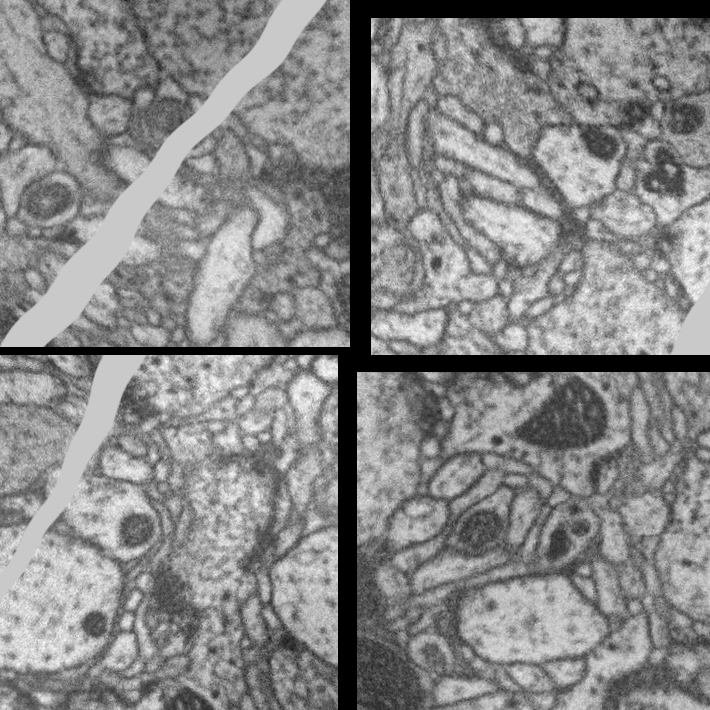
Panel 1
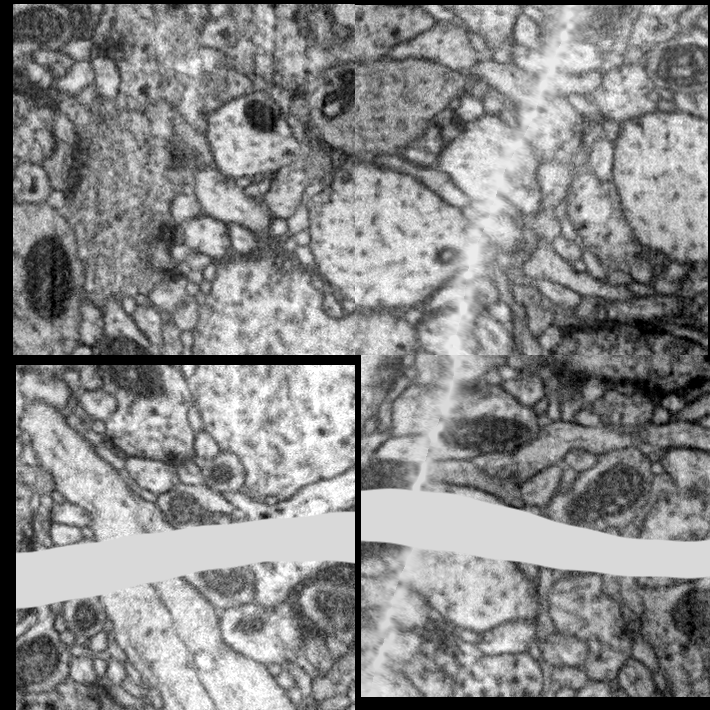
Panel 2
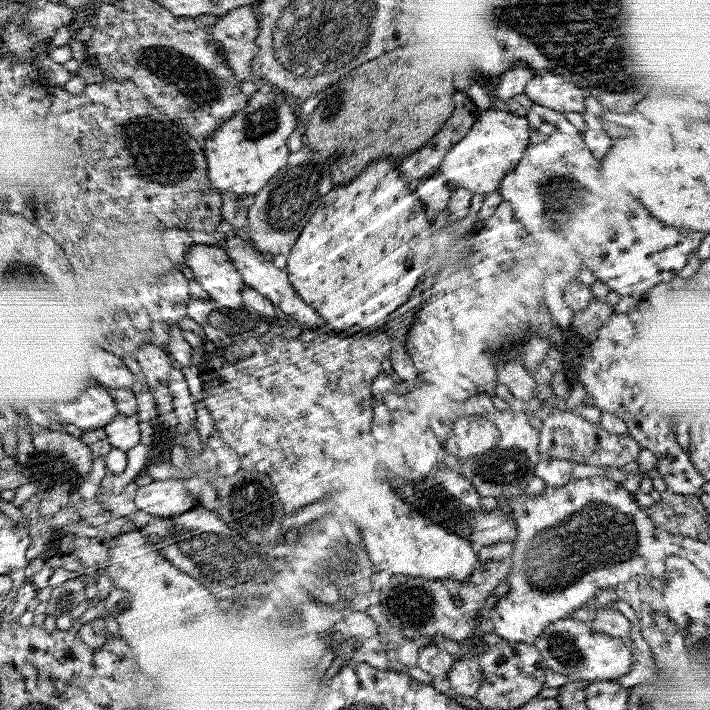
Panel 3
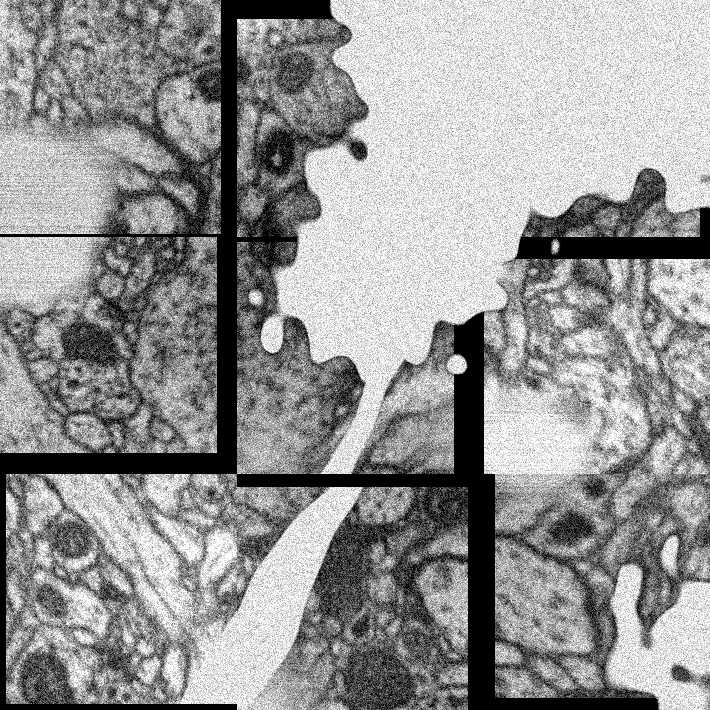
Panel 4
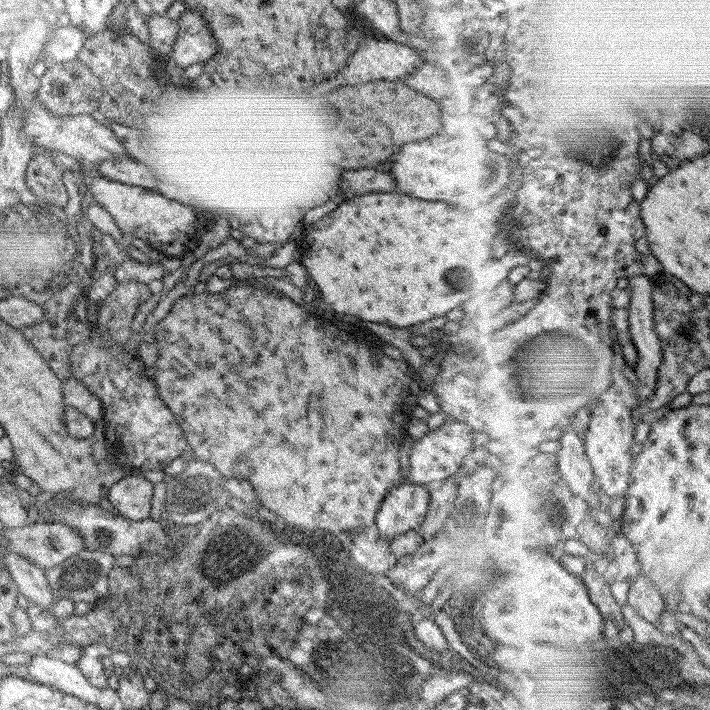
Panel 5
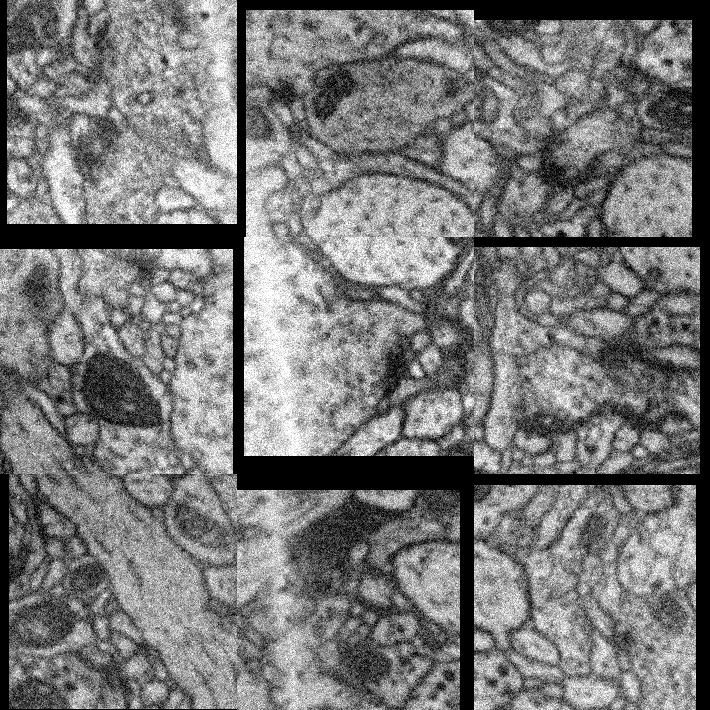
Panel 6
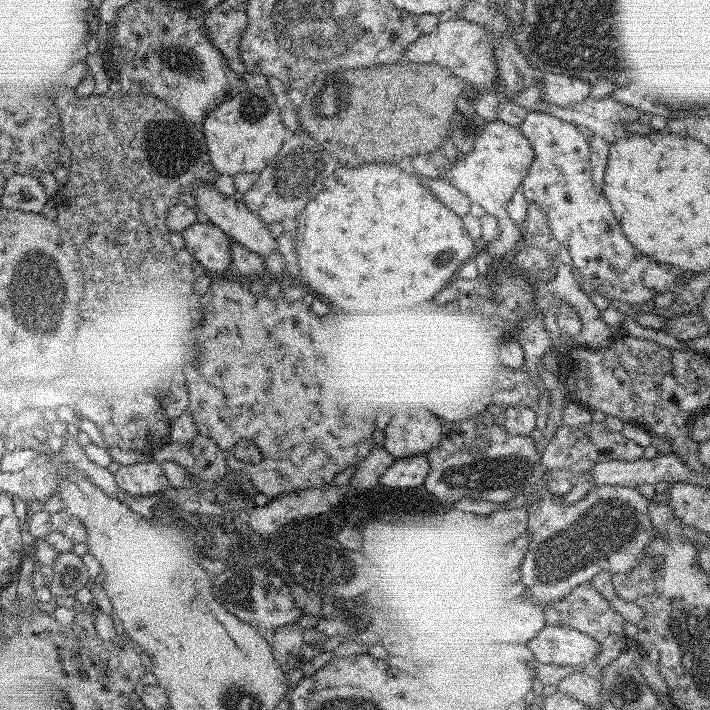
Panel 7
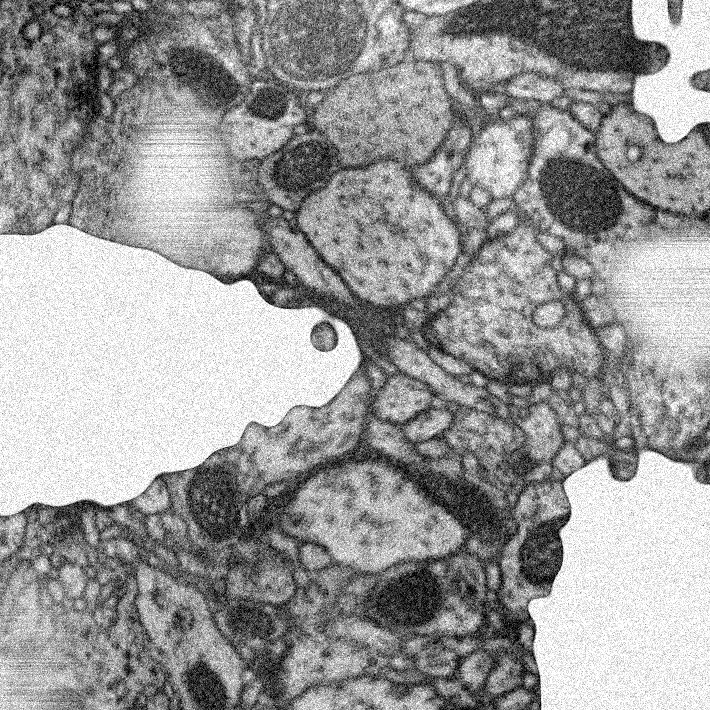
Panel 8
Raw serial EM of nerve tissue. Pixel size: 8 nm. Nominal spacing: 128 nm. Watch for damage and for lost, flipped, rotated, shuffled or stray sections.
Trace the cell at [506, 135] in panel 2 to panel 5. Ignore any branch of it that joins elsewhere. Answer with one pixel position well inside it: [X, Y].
[439, 169]

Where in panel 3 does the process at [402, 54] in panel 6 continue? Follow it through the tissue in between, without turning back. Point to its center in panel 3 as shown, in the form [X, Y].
[603, 35]

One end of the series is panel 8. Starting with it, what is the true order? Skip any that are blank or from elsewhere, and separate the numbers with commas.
8, 3, 7, 2, 6, 4, 1, 5

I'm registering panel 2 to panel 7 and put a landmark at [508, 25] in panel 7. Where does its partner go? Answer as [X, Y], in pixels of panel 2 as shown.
[503, 16]

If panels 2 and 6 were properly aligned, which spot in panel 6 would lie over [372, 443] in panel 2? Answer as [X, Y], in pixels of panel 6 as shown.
[373, 443]

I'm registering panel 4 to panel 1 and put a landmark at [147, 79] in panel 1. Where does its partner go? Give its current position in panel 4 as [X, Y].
[125, 407]

